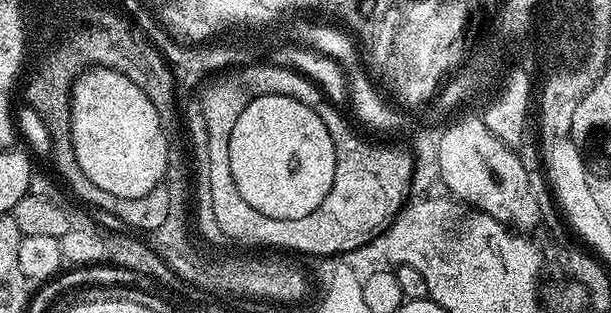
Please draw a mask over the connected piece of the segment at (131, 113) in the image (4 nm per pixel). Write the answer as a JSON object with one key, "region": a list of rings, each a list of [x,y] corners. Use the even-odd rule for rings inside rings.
{"region":[[[88,68],[73,82],[71,129],[75,159],[95,187],[103,187],[103,191],[111,191],[111,195],[123,195],[123,199],[139,199],[164,182],[169,143],[157,108],[149,96],[118,69]]]}

